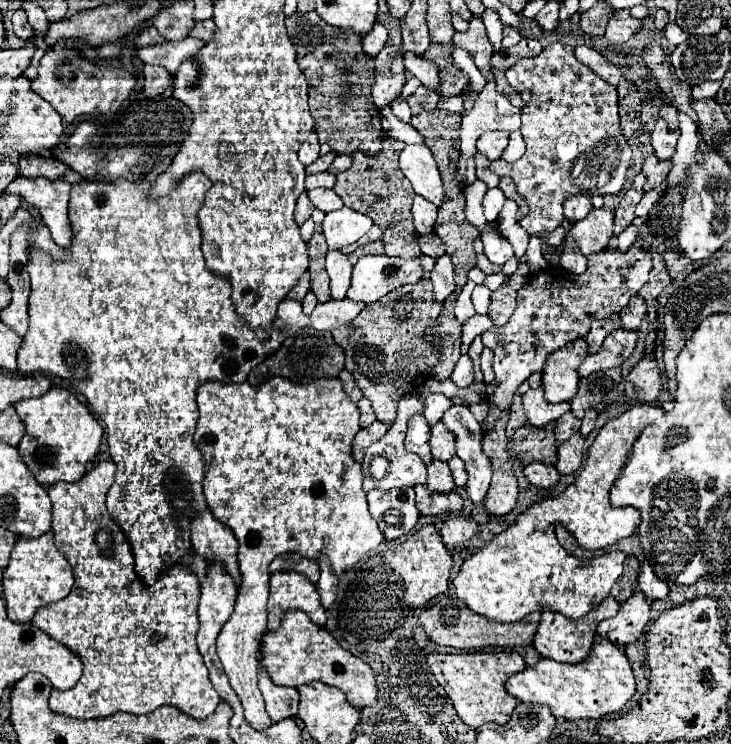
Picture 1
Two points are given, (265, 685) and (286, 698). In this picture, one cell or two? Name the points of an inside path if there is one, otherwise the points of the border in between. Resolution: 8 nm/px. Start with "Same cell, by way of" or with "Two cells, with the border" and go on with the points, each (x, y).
Same cell, by way of (273, 695)

